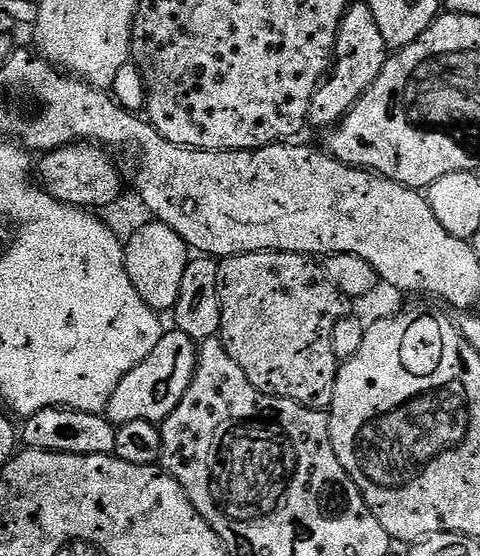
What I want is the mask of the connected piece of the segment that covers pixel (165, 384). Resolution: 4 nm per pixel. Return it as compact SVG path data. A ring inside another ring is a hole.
M177 331L163 332L160 343L156 343L149 355L120 379L120 387L112 391L104 416L116 427L137 421L165 421L172 411L176 411L180 399L184 399L184 391L188 391L192 383L198 366L198 350L199 346L188 335Z

